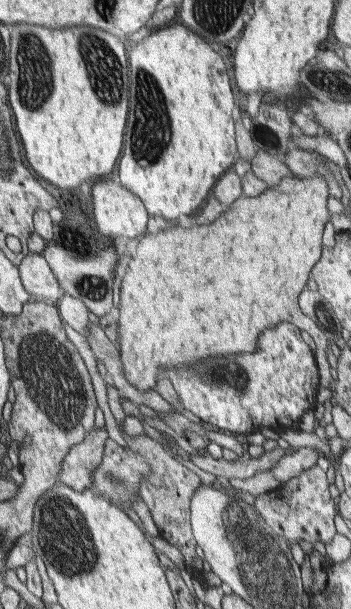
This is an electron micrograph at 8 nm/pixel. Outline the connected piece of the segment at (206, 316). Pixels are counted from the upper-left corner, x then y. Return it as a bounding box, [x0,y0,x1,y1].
[119,175,333,391]

